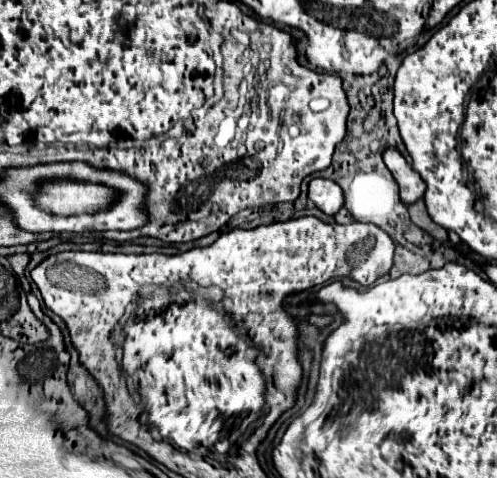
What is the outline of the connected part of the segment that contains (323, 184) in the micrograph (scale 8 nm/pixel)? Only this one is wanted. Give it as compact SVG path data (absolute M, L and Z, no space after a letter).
M311 179L309 199L327 215L335 215L343 207L343 191L335 181L329 179Z

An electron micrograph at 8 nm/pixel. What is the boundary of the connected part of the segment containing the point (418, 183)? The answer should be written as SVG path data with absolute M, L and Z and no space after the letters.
M387 147L383 153L383 161L389 167L389 171L393 173L399 189L401 189L401 199L403 203L411 205L417 199L423 197L425 193L425 181L421 179L421 175L405 161L405 157L401 155L401 151L397 147Z

